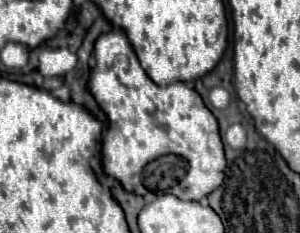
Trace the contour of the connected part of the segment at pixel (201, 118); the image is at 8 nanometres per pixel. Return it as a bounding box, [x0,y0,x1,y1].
[88,30,226,200]

